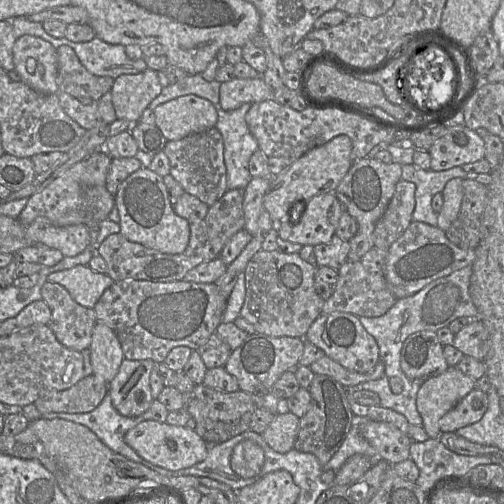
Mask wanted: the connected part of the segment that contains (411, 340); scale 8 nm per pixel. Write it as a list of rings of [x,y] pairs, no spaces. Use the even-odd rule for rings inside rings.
[[[417,332],[405,340],[401,350],[401,369],[409,379],[427,379],[448,368],[436,332]]]

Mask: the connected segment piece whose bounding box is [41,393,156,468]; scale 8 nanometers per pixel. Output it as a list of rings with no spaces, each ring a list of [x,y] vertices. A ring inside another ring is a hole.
[[[109,393],[94,410],[87,413],[50,412],[41,415],[45,419],[60,418],[82,424],[89,428],[112,451],[148,468],[156,466],[139,456],[124,441],[127,431],[145,420],[150,420],[146,417],[146,411],[137,417],[122,416],[114,408]]]

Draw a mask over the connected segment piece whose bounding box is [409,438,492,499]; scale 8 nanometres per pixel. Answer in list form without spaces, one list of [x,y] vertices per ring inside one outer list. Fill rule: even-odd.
[[[439,439],[424,442],[412,441],[410,458],[419,469],[416,485],[424,491],[426,499],[448,482],[471,479],[469,472],[484,464],[492,464],[486,456],[459,455],[447,449]]]

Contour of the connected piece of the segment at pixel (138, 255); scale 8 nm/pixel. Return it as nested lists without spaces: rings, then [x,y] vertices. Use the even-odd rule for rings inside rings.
[[[205,220],[189,222],[190,238],[187,248],[180,254],[167,254],[129,241],[122,234],[109,235],[98,247],[95,254],[100,255],[107,264],[107,274],[114,283],[122,280],[145,280],[151,282],[174,282],[183,280],[196,266],[217,257],[209,242]]]

